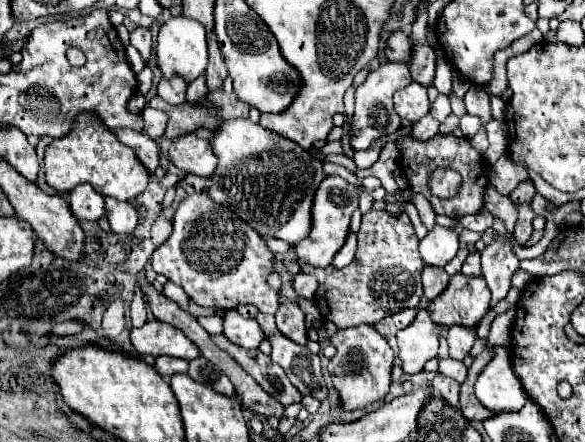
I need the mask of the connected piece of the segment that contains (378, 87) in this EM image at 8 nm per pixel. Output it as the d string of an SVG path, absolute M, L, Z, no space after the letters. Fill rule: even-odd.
M381 62L377 68L373 68L367 76L367 80L355 90L355 112L349 120L349 144L357 150L367 150L375 140L379 140L385 132L393 134L401 126L401 118L393 110L393 94L413 82L409 74L407 64L391 64Z

